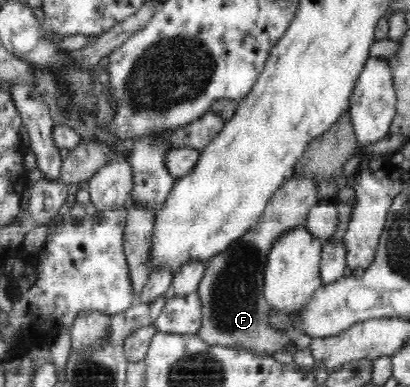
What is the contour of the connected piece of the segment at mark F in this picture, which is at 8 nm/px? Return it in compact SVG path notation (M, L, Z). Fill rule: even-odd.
M294 178L287 179L270 197L268 204L262 213L261 222L254 224L253 228L240 238L240 242L234 242L228 249L206 263L207 267L197 286L198 296L202 303L202 316L200 333L197 336L207 344L222 347L237 347L240 349L256 351L258 353L269 353L273 355L278 350L286 350L286 347L295 342L295 334L279 333L278 330L270 328L267 324L267 315L270 314L271 306L264 296L264 276L263 271L266 268L267 254L271 246L274 246L277 238L286 234L288 230L304 225L309 216L309 210L316 206L316 182L317 178Z

